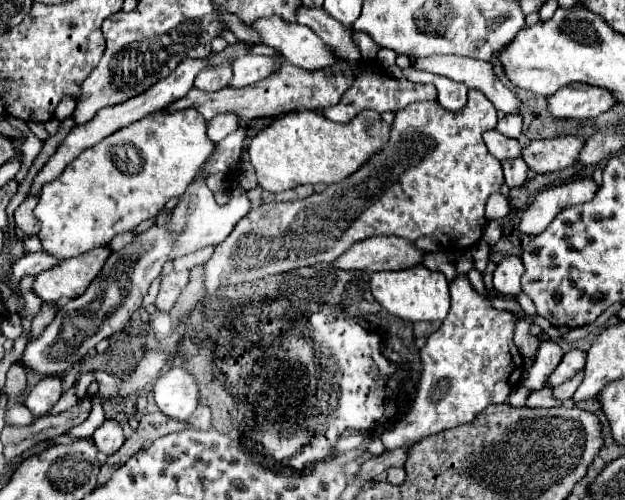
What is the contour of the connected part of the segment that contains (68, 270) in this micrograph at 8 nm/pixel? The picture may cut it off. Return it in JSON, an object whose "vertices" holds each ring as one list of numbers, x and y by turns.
{"vertices":[[98,247,90,253,82,253,82,257,64,259,60,265,34,277,32,293,42,301,74,299,86,291,86,285,98,275,108,255,108,247]]}

